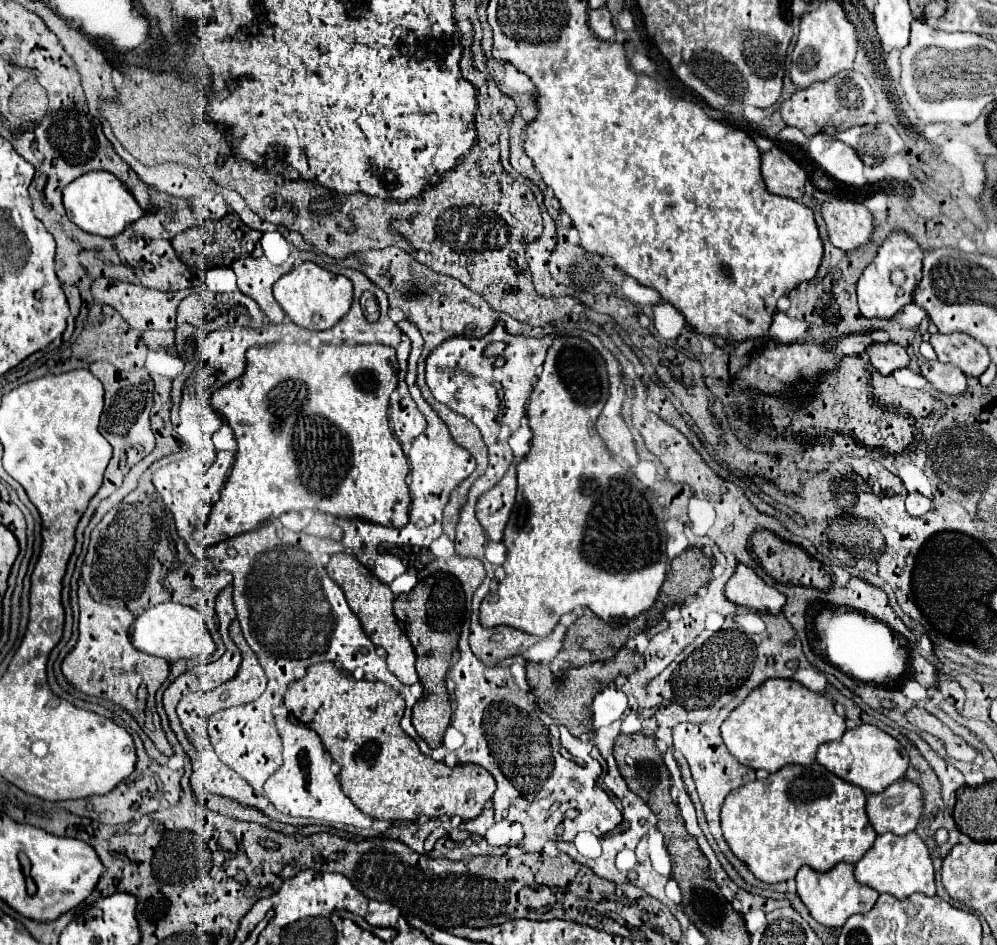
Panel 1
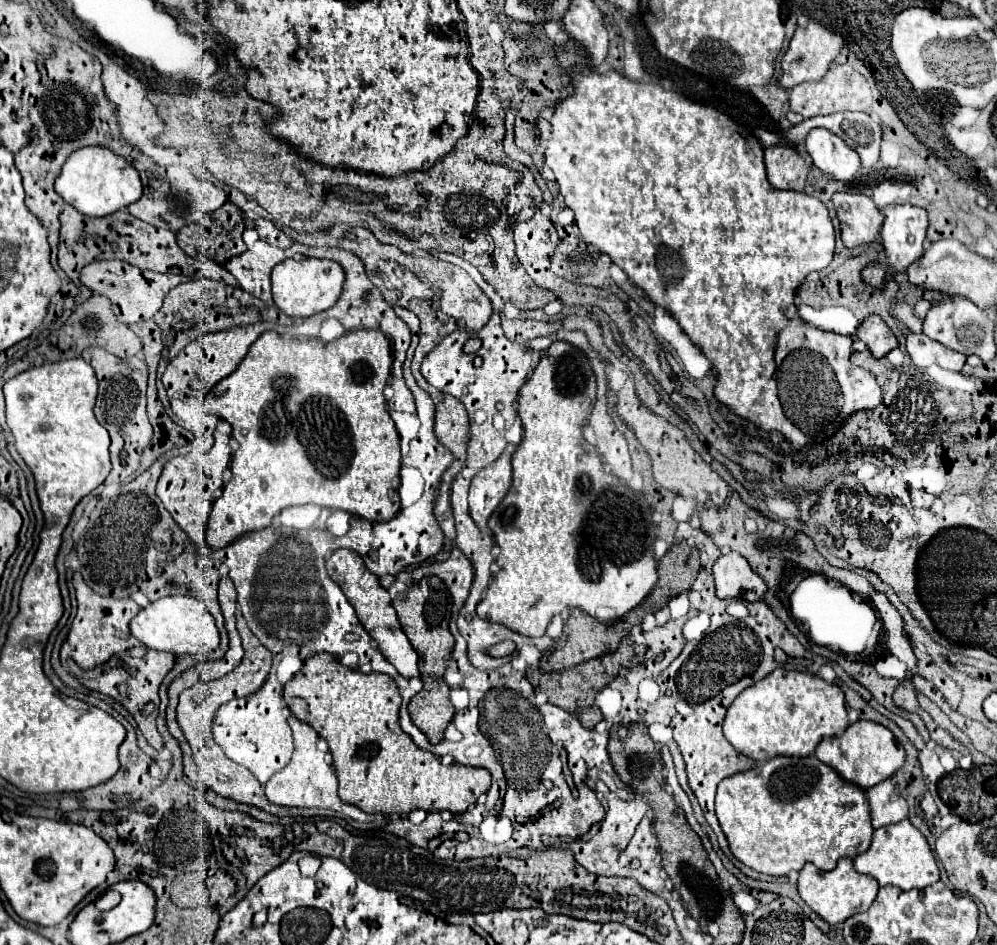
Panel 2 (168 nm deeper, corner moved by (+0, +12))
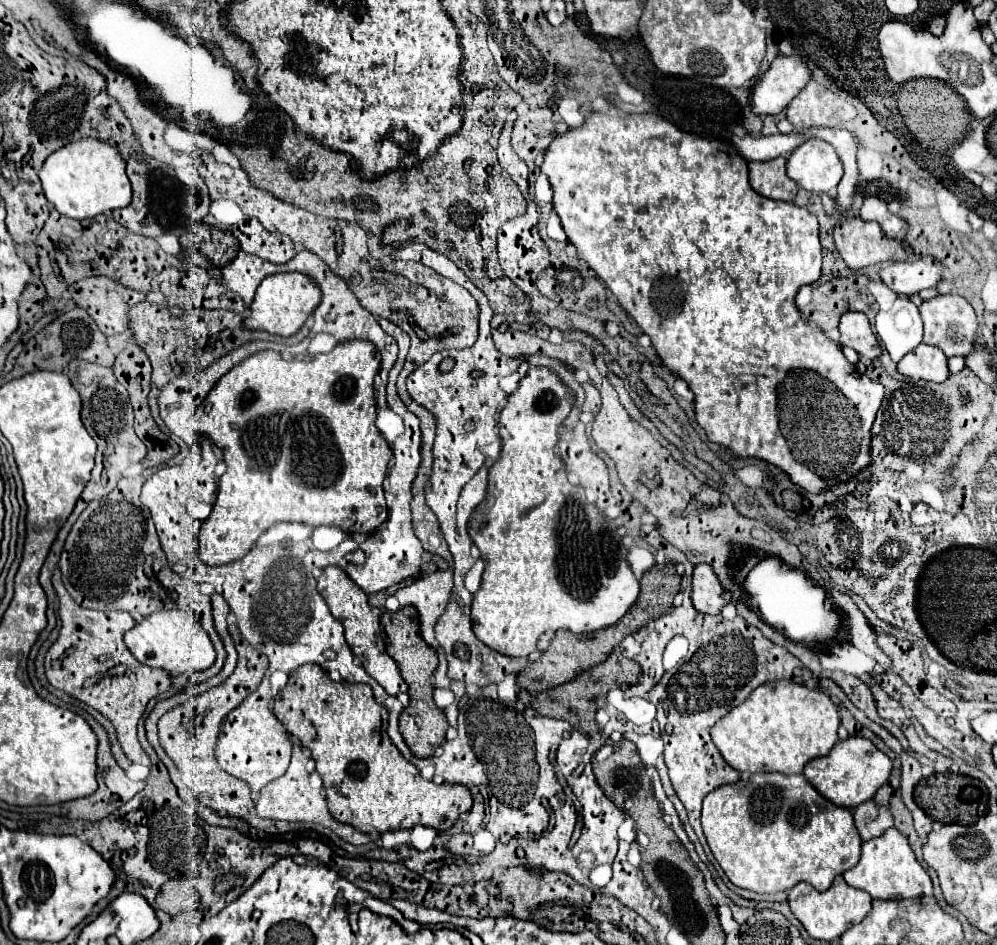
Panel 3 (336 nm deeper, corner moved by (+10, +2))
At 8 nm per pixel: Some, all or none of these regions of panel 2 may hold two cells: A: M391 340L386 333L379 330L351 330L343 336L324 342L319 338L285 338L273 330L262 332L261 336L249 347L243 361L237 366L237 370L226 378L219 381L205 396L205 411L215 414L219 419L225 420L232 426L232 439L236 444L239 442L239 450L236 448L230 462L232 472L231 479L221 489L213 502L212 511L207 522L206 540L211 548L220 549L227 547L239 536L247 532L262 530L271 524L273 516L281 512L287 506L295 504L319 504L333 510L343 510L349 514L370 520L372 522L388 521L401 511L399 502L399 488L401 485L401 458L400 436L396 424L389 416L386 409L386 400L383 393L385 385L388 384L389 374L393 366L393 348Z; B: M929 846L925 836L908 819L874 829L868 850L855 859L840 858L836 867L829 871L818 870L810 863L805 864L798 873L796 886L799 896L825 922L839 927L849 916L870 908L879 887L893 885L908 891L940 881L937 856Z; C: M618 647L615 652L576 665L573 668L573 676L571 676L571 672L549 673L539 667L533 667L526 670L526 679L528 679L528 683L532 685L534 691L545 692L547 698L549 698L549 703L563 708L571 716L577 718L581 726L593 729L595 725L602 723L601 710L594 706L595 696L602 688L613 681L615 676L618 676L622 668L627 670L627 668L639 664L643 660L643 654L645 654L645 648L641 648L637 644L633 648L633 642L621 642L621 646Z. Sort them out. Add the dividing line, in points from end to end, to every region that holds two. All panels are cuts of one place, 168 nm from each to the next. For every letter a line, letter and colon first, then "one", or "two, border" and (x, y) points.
A: one
B: two, border (853, 859), (853, 866), (861, 873), (869, 874), (880, 886)
C: one

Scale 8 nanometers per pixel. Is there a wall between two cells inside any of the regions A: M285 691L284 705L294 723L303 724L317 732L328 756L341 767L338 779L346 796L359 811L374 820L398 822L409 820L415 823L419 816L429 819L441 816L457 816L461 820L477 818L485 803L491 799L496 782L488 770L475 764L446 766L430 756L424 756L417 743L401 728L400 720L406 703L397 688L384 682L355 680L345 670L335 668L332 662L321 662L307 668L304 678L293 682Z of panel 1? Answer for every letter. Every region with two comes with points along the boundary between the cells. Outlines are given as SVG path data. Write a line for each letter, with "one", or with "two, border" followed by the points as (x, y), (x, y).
A: one

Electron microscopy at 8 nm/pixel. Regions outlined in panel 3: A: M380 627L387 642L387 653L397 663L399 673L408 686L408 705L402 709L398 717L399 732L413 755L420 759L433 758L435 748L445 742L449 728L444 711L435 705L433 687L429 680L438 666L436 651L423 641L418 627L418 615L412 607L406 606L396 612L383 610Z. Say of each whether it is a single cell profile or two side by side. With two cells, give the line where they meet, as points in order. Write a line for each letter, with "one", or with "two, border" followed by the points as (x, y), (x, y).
A: one

